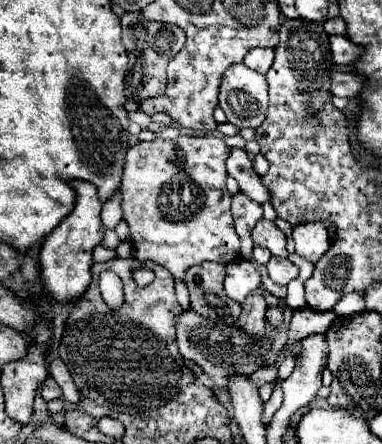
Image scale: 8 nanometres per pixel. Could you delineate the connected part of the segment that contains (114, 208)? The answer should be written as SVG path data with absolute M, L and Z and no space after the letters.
M116 193L112 199L106 201L106 205L102 205L102 213L100 213L102 225L106 229L114 229L120 221L122 221L122 209L120 209L120 193Z

